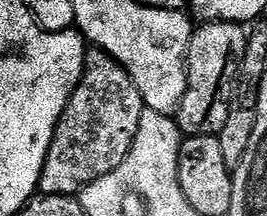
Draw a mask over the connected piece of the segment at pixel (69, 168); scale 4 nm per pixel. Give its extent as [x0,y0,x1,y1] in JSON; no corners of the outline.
[39,50,146,198]

